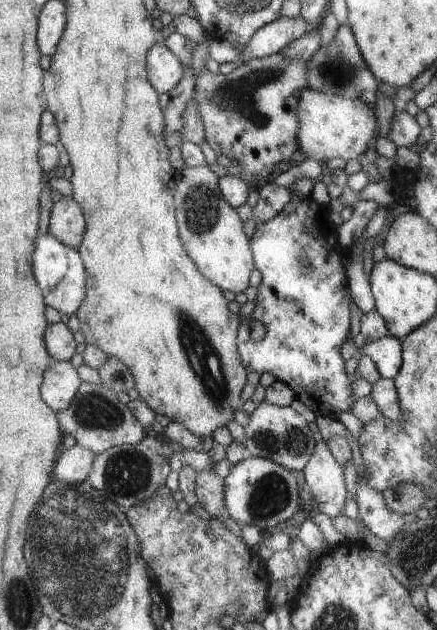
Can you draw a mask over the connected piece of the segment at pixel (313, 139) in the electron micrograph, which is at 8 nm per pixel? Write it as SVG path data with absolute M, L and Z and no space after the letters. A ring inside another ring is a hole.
M306 89L300 97L299 118L301 129L298 142L308 158L325 162L328 158L344 160L359 159L369 149L378 135L377 114L374 106L367 105L362 99L347 99Z

